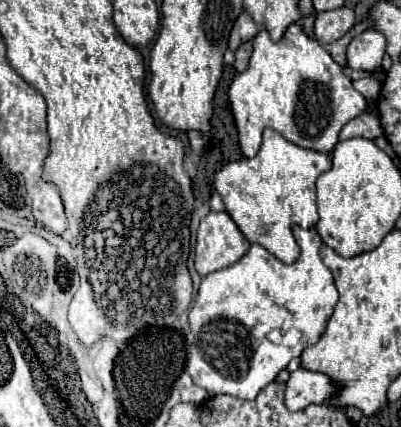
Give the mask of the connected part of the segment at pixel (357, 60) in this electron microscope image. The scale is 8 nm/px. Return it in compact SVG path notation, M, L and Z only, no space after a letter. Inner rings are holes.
M363 31L347 47L347 63L355 71L375 71L385 55L385 37L379 31Z

